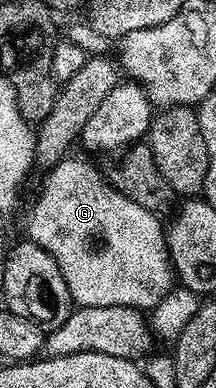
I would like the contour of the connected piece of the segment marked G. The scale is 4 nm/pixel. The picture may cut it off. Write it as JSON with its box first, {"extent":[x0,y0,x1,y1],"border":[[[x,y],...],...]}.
{"extent":[26,157,176,309],"border":[[[67,157],[54,164],[45,172],[46,180],[42,183],[42,192],[38,195],[38,200],[34,203],[34,208],[30,211],[30,220],[26,223],[26,231],[29,242],[40,245],[40,249],[44,249],[56,261],[56,265],[60,265],[60,273],[64,277],[64,281],[68,285],[68,293],[71,300],[78,307],[107,307],[108,305],[124,305],[125,307],[137,307],[139,309],[153,309],[167,294],[171,288],[175,286],[176,276],[174,273],[174,265],[170,262],[170,245],[168,242],[168,231],[161,223],[159,216],[155,212],[141,208],[136,202],[129,200],[124,193],[120,193],[110,183],[109,178],[101,170],[97,171],[90,163],[85,163],[82,159],[74,159],[75,157]]]}

